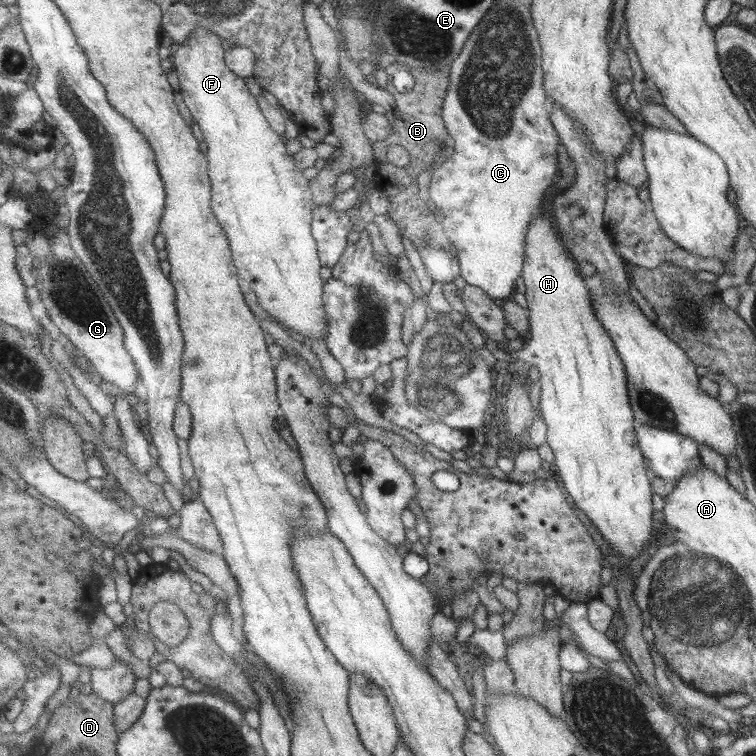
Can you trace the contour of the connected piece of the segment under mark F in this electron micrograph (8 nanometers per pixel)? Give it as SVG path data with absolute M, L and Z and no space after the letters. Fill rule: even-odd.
M205 27L195 29L189 40L175 44L170 56L173 69L179 75L184 102L208 144L207 155L213 182L212 207L227 231L239 277L250 284L263 310L301 334L308 345L309 336L326 338L330 320L326 300L323 299L326 289L326 284L321 282L323 262L312 232L315 206L309 178L303 176L294 154L287 150L285 138L270 125L258 97L253 96L247 82L227 66L228 44L215 33Z

